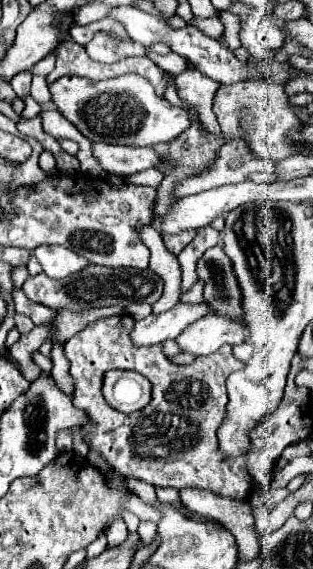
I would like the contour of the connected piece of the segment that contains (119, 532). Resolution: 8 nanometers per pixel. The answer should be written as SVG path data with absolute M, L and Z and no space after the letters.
M115 518L113 524L109 524L109 528L105 530L105 536L109 540L109 546L117 546L125 540L125 534L127 534L127 528L125 528L125 522L121 518Z

